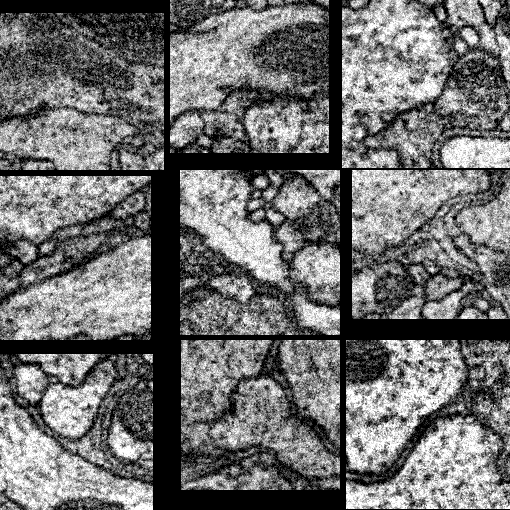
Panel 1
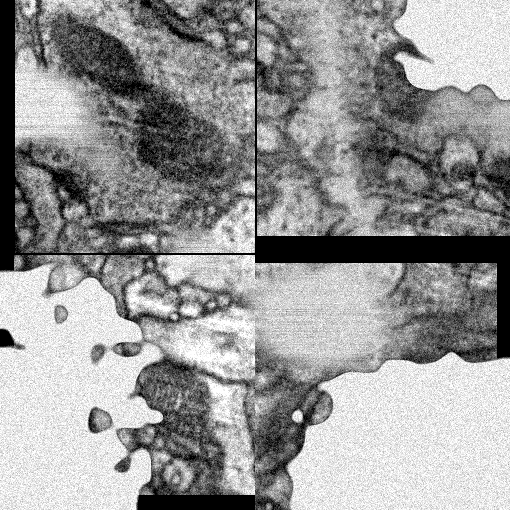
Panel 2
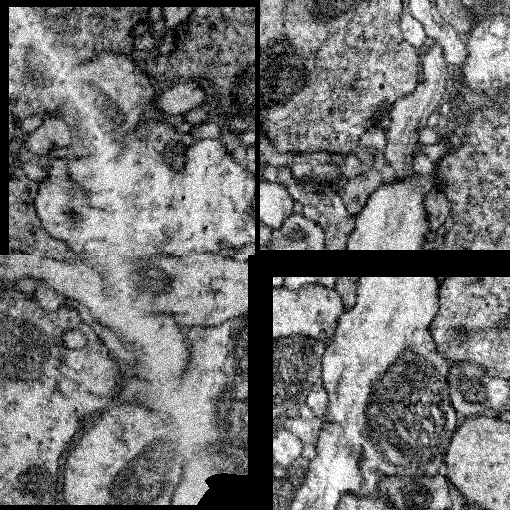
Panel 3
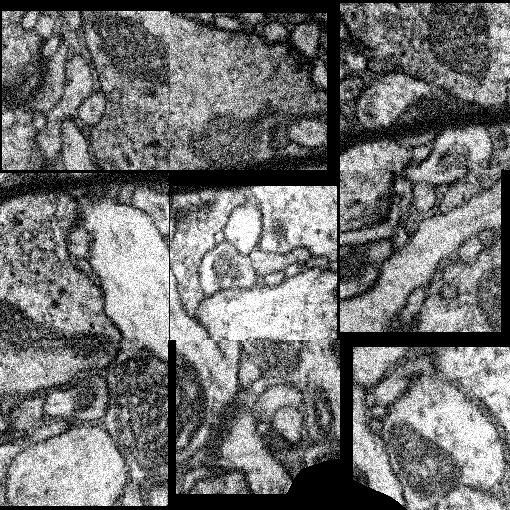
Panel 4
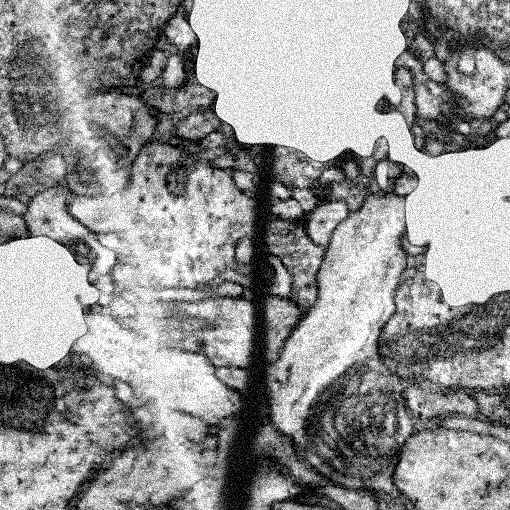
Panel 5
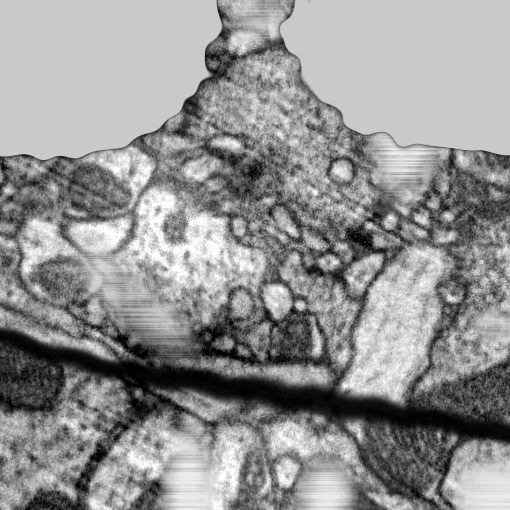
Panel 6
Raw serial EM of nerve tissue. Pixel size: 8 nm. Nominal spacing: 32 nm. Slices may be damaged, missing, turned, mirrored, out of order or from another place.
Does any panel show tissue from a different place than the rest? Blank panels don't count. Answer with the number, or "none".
1

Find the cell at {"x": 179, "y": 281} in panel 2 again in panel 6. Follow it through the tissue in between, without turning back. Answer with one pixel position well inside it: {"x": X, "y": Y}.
{"x": 278, "y": 298}

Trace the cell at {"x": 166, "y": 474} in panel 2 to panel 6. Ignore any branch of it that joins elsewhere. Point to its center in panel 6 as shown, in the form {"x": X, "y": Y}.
{"x": 286, "y": 472}

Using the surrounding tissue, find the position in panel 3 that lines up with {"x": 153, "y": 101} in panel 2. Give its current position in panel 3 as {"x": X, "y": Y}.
{"x": 294, "y": 33}

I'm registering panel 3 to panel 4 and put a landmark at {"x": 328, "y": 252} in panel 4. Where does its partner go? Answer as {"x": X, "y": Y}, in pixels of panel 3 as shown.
{"x": 197, "y": 250}

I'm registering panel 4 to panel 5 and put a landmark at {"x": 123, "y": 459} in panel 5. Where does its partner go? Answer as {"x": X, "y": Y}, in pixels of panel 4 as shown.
{"x": 449, "y": 388}

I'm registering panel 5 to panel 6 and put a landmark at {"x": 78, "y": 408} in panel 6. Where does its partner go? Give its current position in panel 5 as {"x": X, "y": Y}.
{"x": 69, "y": 430}

